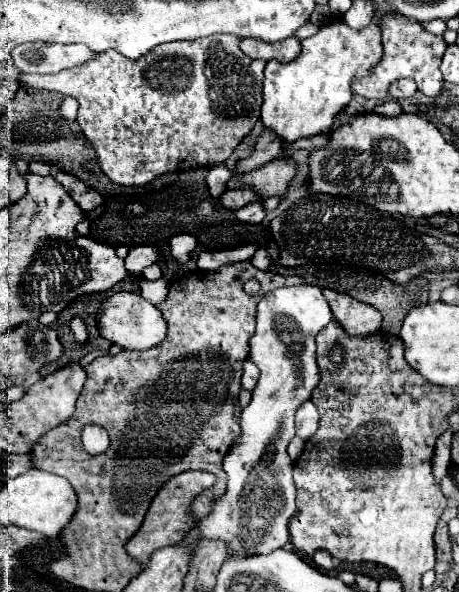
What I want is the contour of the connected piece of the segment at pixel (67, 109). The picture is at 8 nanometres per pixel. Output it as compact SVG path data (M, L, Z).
M67 96L67 98L63 100L63 104L61 104L61 116L63 116L65 120L75 120L75 118L77 118L77 108L79 108L77 100Z

